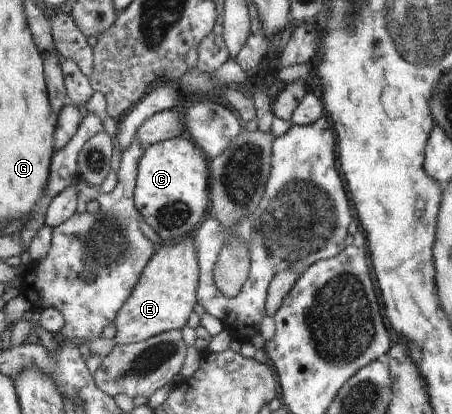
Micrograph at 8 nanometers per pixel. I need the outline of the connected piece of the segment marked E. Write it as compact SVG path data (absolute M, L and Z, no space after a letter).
M193 234L179 240L164 242L145 265L133 293L114 320L117 334L115 344L135 344L172 330L183 330L198 303L200 277L197 247Z

